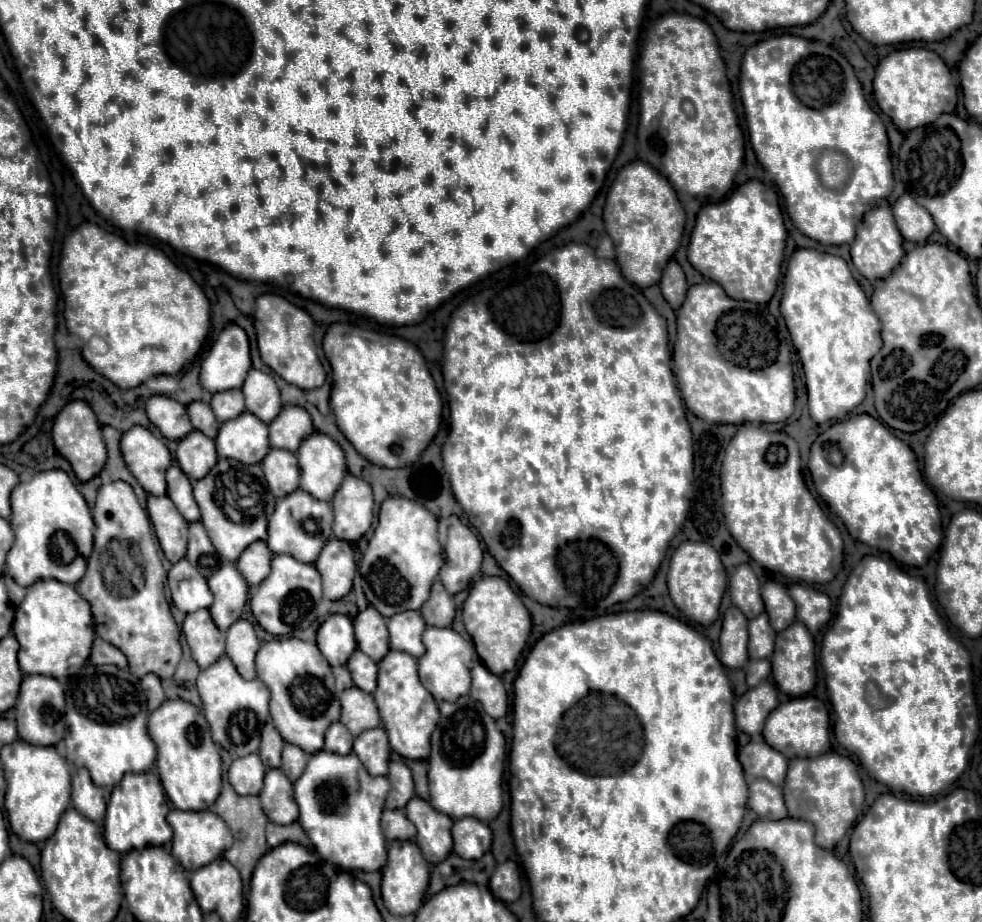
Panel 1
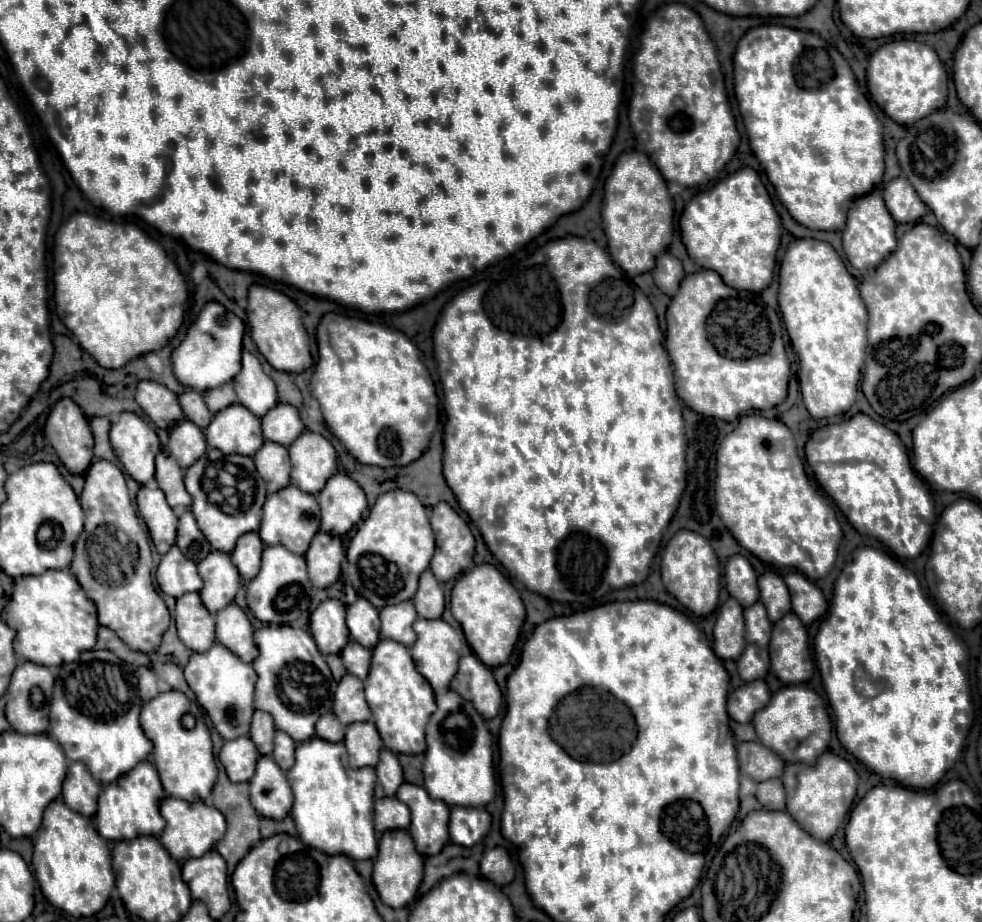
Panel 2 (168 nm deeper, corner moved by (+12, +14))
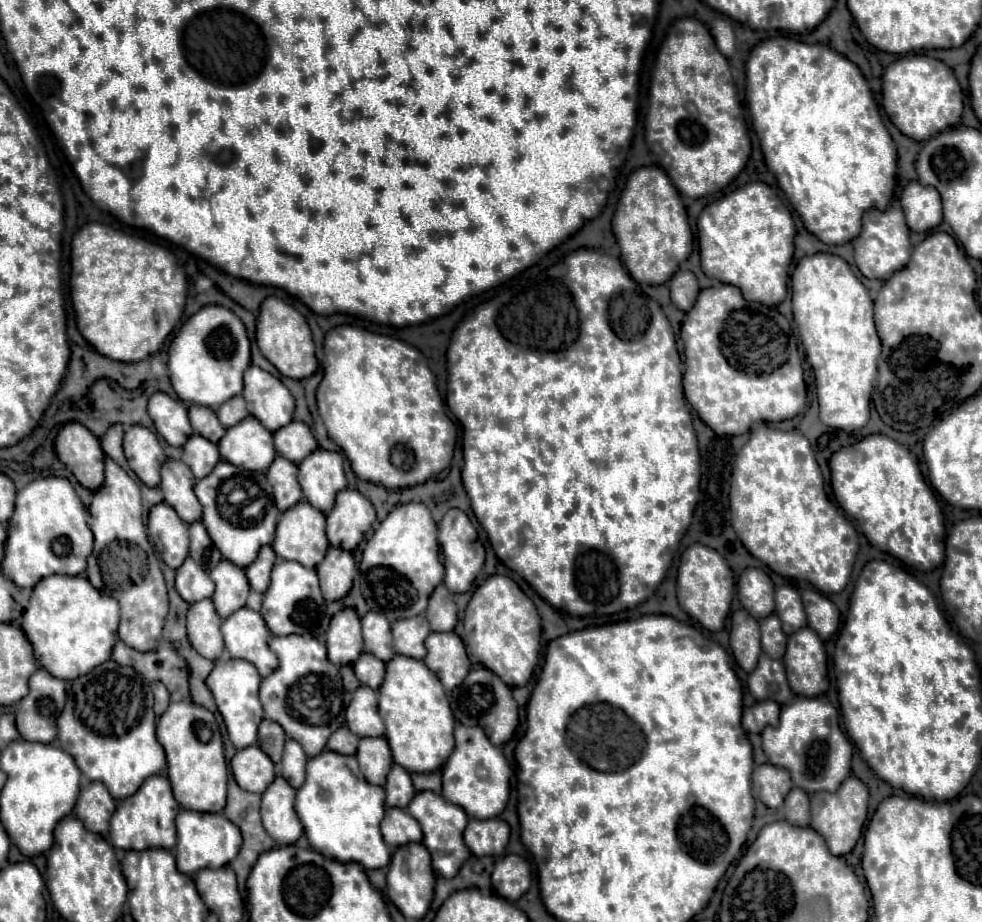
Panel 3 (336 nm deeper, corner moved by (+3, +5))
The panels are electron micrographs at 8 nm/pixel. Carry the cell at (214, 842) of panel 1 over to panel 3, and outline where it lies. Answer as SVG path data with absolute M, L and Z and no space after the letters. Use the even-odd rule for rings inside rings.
M184 809L178 813L176 827L178 827L178 845L174 855L176 855L178 869L186 875L194 875L206 867L228 865L242 847L242 835L238 827L222 813L198 813L198 811Z

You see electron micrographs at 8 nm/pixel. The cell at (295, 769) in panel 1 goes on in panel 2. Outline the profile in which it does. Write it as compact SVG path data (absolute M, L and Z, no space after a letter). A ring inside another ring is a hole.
M277 730L277 734L275 734L273 760L281 766L283 772L287 772L289 766L293 766L293 752L295 752L295 742L293 742L293 738L289 738L289 734Z

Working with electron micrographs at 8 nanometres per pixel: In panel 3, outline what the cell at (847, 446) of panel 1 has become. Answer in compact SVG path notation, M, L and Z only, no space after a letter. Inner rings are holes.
M868 435L856 445L834 453L830 459L830 471L836 501L844 513L856 521L858 529L874 547L896 555L900 561L918 571L932 571L944 562L945 546L942 541L946 537L946 528L941 506L930 485L924 481L916 457L904 445L886 435Z

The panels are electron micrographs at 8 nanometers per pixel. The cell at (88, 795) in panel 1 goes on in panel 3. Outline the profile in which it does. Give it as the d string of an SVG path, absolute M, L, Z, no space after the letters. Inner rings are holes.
M84 783L80 797L74 807L74 815L86 823L88 831L94 831L98 835L108 833L108 821L116 809L114 799L106 791L104 783Z

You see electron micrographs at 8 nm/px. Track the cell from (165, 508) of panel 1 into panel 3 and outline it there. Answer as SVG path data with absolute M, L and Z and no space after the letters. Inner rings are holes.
M158 503L150 509L148 533L170 569L178 569L188 555L188 525L178 519L172 507Z

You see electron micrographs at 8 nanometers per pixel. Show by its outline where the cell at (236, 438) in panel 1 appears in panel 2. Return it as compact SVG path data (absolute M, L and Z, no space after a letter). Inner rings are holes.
M233 404L233 406L227 406L225 410L219 410L211 424L207 426L205 430L205 438L207 438L207 444L211 448L219 448L223 454L243 454L243 456L253 456L259 448L261 448L261 442L263 442L263 434L261 434L261 420L251 414L249 410L245 410L245 406L241 404Z

